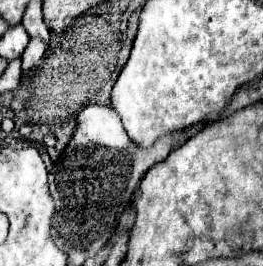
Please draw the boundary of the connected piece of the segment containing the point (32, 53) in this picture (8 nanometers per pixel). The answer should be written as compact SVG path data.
M33 37L29 41L29 45L27 45L25 53L23 53L23 73L29 71L29 69L33 69L41 61L45 49L47 49L47 45L45 45L45 41L41 37Z

